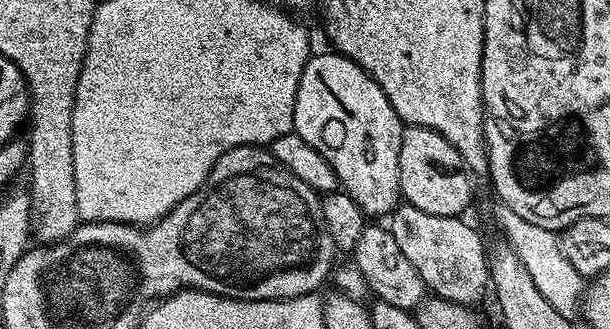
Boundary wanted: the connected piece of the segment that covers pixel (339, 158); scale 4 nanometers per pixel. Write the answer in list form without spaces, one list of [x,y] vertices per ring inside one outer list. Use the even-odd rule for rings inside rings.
[[[337,53],[330,55],[311,54],[304,65],[304,73],[300,77],[300,85],[296,89],[296,109],[294,110],[294,130],[332,169],[336,169],[336,177],[341,190],[360,205],[360,209],[368,217],[374,215],[389,216],[399,206],[402,190],[400,189],[400,141],[402,140],[402,119],[392,109],[388,97],[384,97],[384,89],[376,85],[376,81],[367,71],[360,69],[356,61]]]

